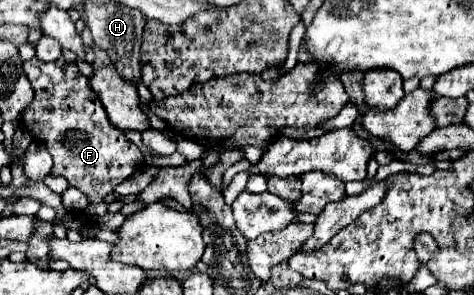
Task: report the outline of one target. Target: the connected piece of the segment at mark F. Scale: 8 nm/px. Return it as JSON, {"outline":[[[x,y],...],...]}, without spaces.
{"outline":[[[34,57],[30,61],[24,61],[24,71],[34,89],[34,101],[24,109],[20,123],[36,141],[44,143],[44,147],[52,155],[54,165],[50,175],[66,177],[70,187],[76,187],[88,195],[90,203],[102,203],[104,197],[110,195],[118,183],[128,179],[132,173],[136,173],[144,165],[142,151],[134,143],[130,143],[118,127],[112,127],[104,111],[104,105],[100,103],[98,95],[88,87],[88,77],[80,73],[76,63],[70,63],[62,57],[52,63],[40,63]]]}

